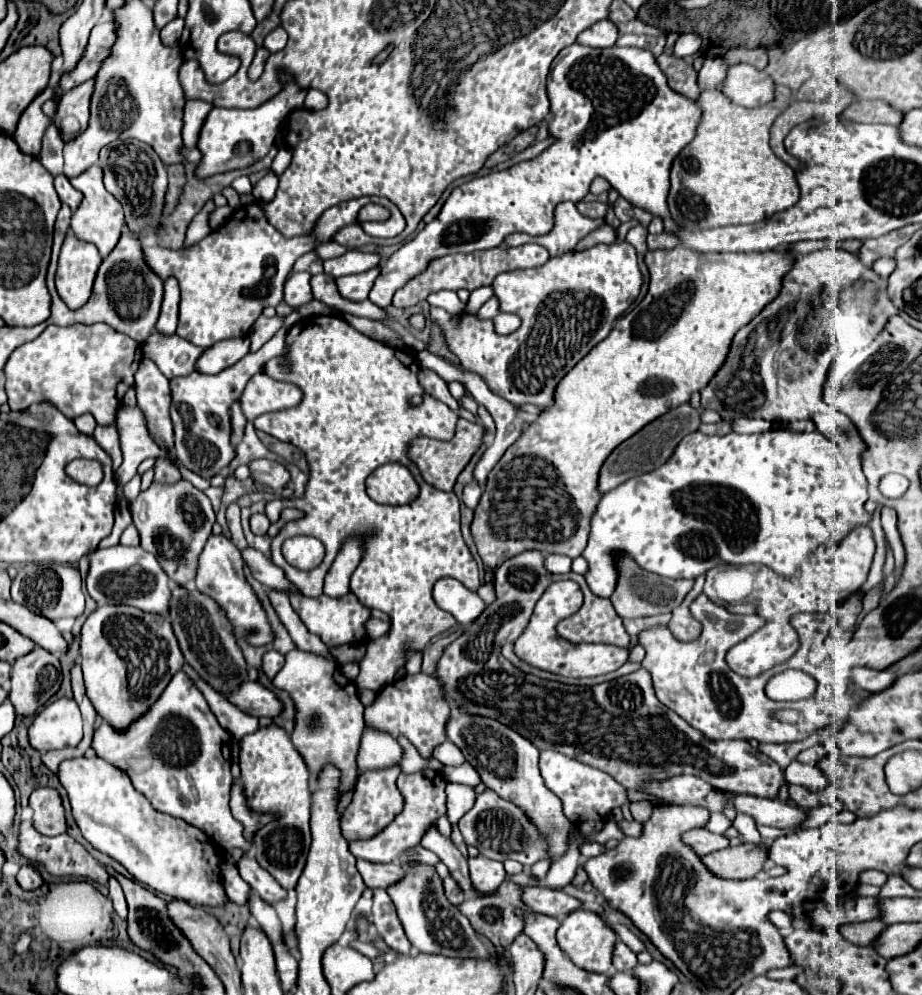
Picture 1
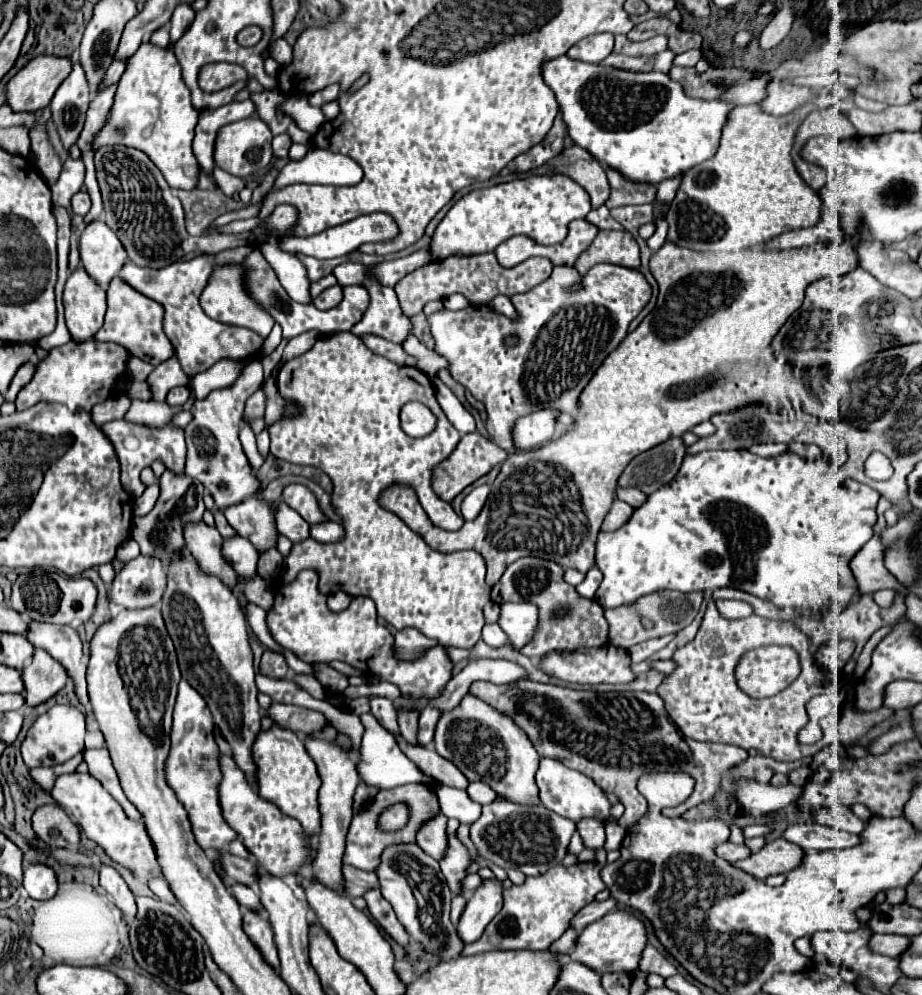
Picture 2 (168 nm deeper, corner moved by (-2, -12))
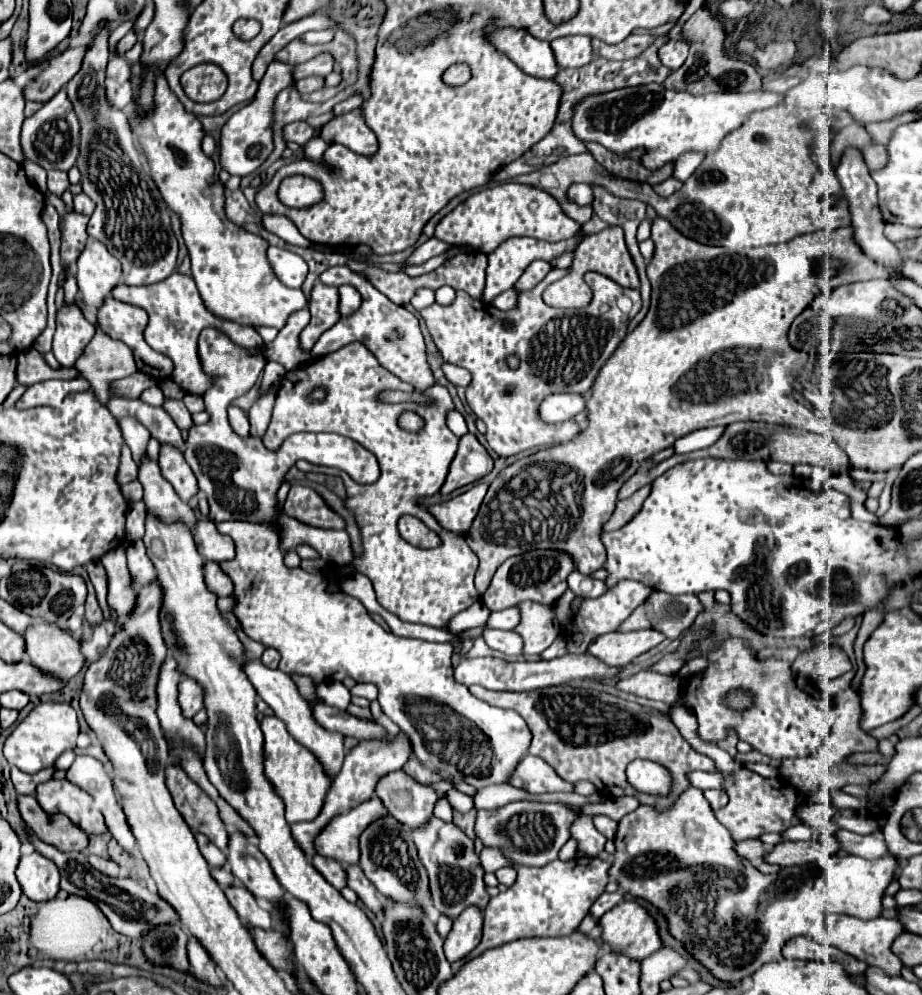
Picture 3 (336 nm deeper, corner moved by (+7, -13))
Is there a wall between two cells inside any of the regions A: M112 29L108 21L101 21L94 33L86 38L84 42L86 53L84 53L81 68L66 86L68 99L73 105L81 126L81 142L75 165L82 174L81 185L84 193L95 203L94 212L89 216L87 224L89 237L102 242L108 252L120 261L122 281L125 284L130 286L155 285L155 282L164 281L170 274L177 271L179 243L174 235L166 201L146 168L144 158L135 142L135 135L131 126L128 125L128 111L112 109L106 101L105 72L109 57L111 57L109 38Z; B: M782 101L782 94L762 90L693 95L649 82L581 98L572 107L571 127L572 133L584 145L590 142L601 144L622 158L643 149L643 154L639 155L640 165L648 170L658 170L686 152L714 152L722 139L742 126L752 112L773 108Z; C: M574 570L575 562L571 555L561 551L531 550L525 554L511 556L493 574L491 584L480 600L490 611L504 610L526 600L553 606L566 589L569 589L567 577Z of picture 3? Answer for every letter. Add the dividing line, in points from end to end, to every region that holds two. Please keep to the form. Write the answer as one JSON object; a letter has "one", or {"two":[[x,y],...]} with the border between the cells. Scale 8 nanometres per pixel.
{"A":"one","B":"one","C":"one"}

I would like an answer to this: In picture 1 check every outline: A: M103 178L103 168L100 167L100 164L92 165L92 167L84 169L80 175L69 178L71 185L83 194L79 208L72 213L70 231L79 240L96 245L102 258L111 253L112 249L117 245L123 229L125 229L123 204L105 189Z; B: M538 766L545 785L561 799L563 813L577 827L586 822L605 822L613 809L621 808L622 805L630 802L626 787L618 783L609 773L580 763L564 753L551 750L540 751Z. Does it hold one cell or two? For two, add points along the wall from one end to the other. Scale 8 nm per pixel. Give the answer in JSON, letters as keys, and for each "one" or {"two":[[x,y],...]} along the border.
{"A":"one","B":"one"}

